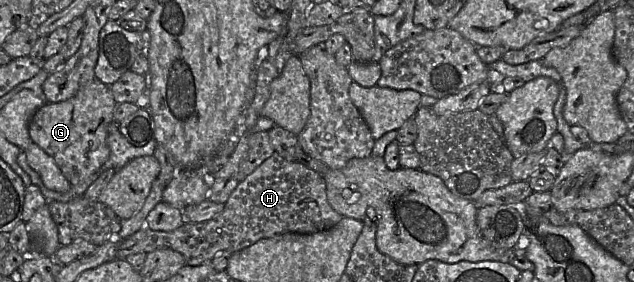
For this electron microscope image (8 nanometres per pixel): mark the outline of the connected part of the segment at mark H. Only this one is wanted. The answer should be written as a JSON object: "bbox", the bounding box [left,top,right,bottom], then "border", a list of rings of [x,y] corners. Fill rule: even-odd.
{"bbox":[116,151,343,266],"border":[[[274,151],[268,159],[238,183],[219,215],[204,222],[183,223],[170,232],[143,227],[125,239],[116,237],[119,240],[116,258],[125,259],[131,254],[147,254],[168,248],[181,253],[186,265],[199,266],[210,262],[221,252],[232,254],[253,245],[260,239],[288,232],[311,234],[327,230],[343,217],[327,200],[326,182],[322,174],[301,162],[289,162]]]}

